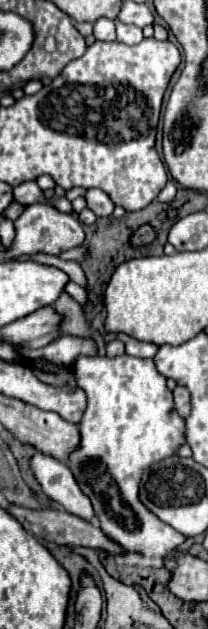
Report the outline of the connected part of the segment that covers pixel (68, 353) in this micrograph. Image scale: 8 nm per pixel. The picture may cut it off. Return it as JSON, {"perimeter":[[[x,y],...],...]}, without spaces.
{"perimeter":[[[67,335],[51,341],[43,349],[19,347],[19,351],[29,361],[45,357],[51,363],[69,367],[77,355],[93,355],[91,359],[77,359],[77,385],[87,393],[87,411],[79,423],[81,447],[69,455],[69,469],[83,493],[89,495],[101,529],[115,543],[127,553],[139,553],[147,559],[165,559],[167,553],[185,543],[185,537],[153,517],[137,499],[137,491],[143,469],[173,455],[173,451],[185,443],[185,425],[173,409],[173,393],[167,389],[165,377],[157,373],[153,359],[131,355],[99,357],[95,355],[97,347],[93,339]]]}

